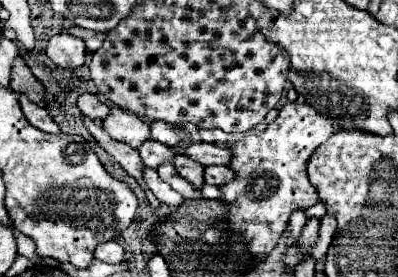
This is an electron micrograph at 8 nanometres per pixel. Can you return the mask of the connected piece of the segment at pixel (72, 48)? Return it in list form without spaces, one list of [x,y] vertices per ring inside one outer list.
[[[61,31],[47,41],[47,55],[55,65],[75,69],[85,63],[87,49],[79,37],[71,37],[67,31]]]

